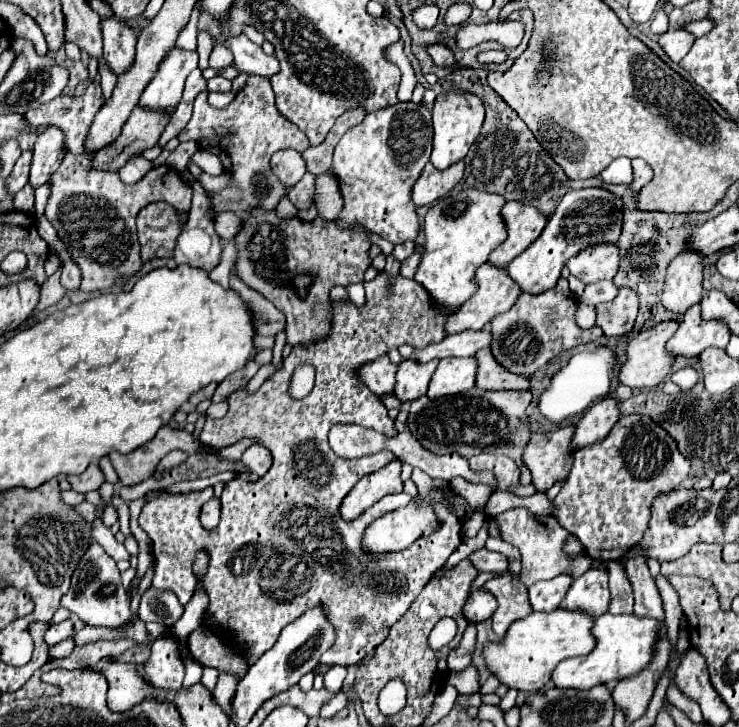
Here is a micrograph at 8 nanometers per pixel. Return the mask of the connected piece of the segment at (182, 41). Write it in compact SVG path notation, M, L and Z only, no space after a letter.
M198 2L194 7L188 26L180 32L176 46L180 50L196 50L196 34L198 34L198 16L201 14L201 5Z

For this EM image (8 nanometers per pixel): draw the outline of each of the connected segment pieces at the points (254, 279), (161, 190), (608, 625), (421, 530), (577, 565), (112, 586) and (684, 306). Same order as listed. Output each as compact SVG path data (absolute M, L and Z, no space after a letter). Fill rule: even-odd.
M252 210L244 216L242 232L234 238L240 248L240 260L234 266L238 276L254 290L258 290L264 298L268 298L278 310L286 316L286 342L290 346L296 344L310 344L324 334L328 334L328 326L332 320L332 306L330 306L330 288L332 286L346 286L352 282L364 282L364 272L370 266L368 250L370 250L370 234L364 230L348 232L340 230L336 222L326 222L320 216L312 222L302 222L300 218L280 220L276 212L266 210ZM302 276L310 276L310 286L300 284Z
M66 150L60 168L48 178L50 196L44 216L56 228L68 252L82 270L80 290L90 294L108 290L116 278L132 276L140 270L140 246L136 238L136 204L168 202L180 214L190 210L192 188L184 184L170 166L152 168L138 184L124 184L118 172L92 168L92 154L72 154Z
M604 614L594 620L592 636L596 638L596 648L578 658L568 658L556 666L552 672L552 682L556 688L574 688L574 690L590 690L592 686L606 684L612 680L622 680L640 672L652 658L652 648L658 640L658 622L650 618L630 616L614 616Z
M412 500L408 506L378 518L364 532L362 544L368 552L398 552L418 538L432 534L438 526L440 522L436 522L434 510L424 502Z
M514 508L514 510L508 510L508 512L502 512L496 516L496 524L498 524L498 530L500 530L500 536L504 542L516 546L522 554L522 574L520 574L520 582L524 586L532 586L534 582L538 580L550 580L550 578L556 578L556 574L572 574L572 578L578 578L582 576L590 566L592 566L592 560L588 556L582 556L580 558L568 558L562 550L564 546L564 538L568 538L568 530L564 530L556 518L554 518L554 526L552 526L552 520L550 516L546 518L546 526L538 520L538 516L534 516L530 510L526 508Z
M98 542L90 544L88 552L82 556L78 568L74 570L70 590L62 598L62 606L68 608L72 614L76 614L86 626L122 628L134 618L138 618L130 610L130 596L128 590L122 586L120 570L116 568L116 562L106 554L106 550Z
M692 250L680 252L666 270L662 306L674 314L684 314L702 298L702 256Z

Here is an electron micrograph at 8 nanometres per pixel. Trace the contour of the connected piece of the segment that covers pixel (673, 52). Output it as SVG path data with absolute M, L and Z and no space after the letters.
M668 30L658 38L658 44L662 46L662 50L668 54L672 62L680 62L692 48L692 42L694 36L686 30Z

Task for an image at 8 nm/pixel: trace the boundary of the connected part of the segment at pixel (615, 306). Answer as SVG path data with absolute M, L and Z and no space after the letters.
M622 288L614 300L596 306L596 324L602 328L604 336L622 336L634 328L636 314L638 296Z

